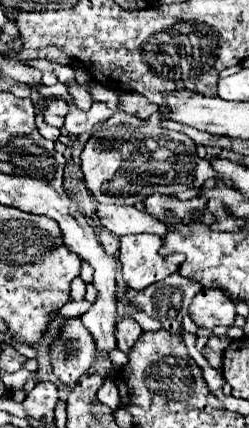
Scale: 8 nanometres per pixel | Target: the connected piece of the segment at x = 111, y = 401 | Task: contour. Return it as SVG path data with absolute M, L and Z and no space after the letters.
M107 378L103 382L103 386L97 392L97 400L103 402L103 404L107 404L113 410L119 408L119 392L117 392L117 384L113 382L113 378Z

